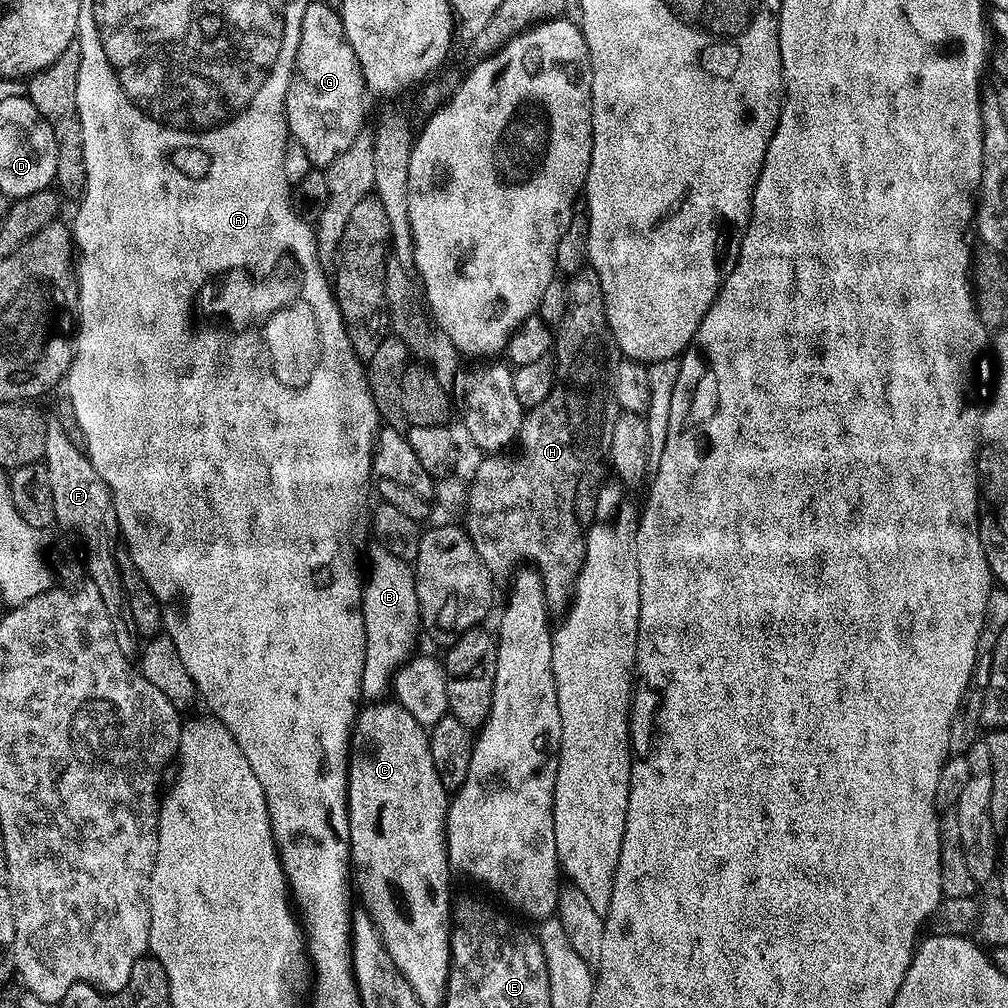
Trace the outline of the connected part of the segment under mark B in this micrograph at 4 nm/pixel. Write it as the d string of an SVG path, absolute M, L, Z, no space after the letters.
M377 547L375 551L372 569L366 572L364 601L360 611L366 630L366 658L360 691L368 702L380 702L389 695L393 676L413 655L418 644L416 635L419 637L422 632L413 565L402 558L394 558L394 554L385 548Z

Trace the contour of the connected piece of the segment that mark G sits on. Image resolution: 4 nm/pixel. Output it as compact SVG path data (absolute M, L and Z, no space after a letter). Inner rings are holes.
M305 3L302 14L302 30L296 51L296 65L292 67L292 81L286 90L284 113L288 123L289 137L295 147L306 154L309 165L317 169L327 169L329 164L338 158L359 136L364 124L364 96L366 89L364 79L358 66L358 58L354 58L354 50L344 33L339 11L328 4Z

